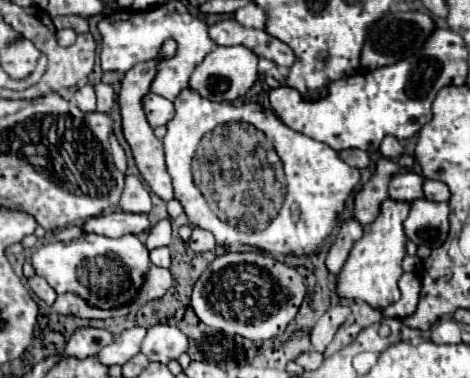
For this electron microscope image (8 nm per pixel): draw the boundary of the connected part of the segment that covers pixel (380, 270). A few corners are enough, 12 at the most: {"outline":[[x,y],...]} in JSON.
{"outline":[[386,200],[338,274],[336,294],[398,302],[408,202]]}

